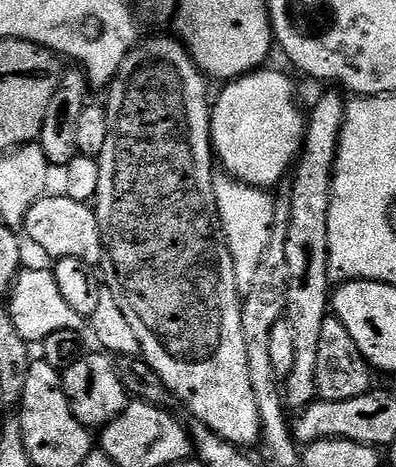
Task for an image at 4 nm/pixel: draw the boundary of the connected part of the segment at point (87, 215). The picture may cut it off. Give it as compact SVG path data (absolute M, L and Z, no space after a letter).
M46 194L40 200L35 201L34 205L30 208L30 212L26 215L23 232L27 240L27 235L29 235L31 243L38 244L47 255L53 256L52 258L57 260L79 258L83 262L97 266L100 265L100 260L102 263L105 256L105 244L101 241L101 227L97 221L96 211L89 204L75 202L70 196L64 194L58 194L58 196Z

